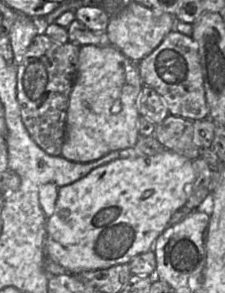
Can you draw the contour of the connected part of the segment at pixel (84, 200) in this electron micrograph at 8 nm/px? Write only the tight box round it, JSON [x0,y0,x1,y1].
[44,150,196,275]

